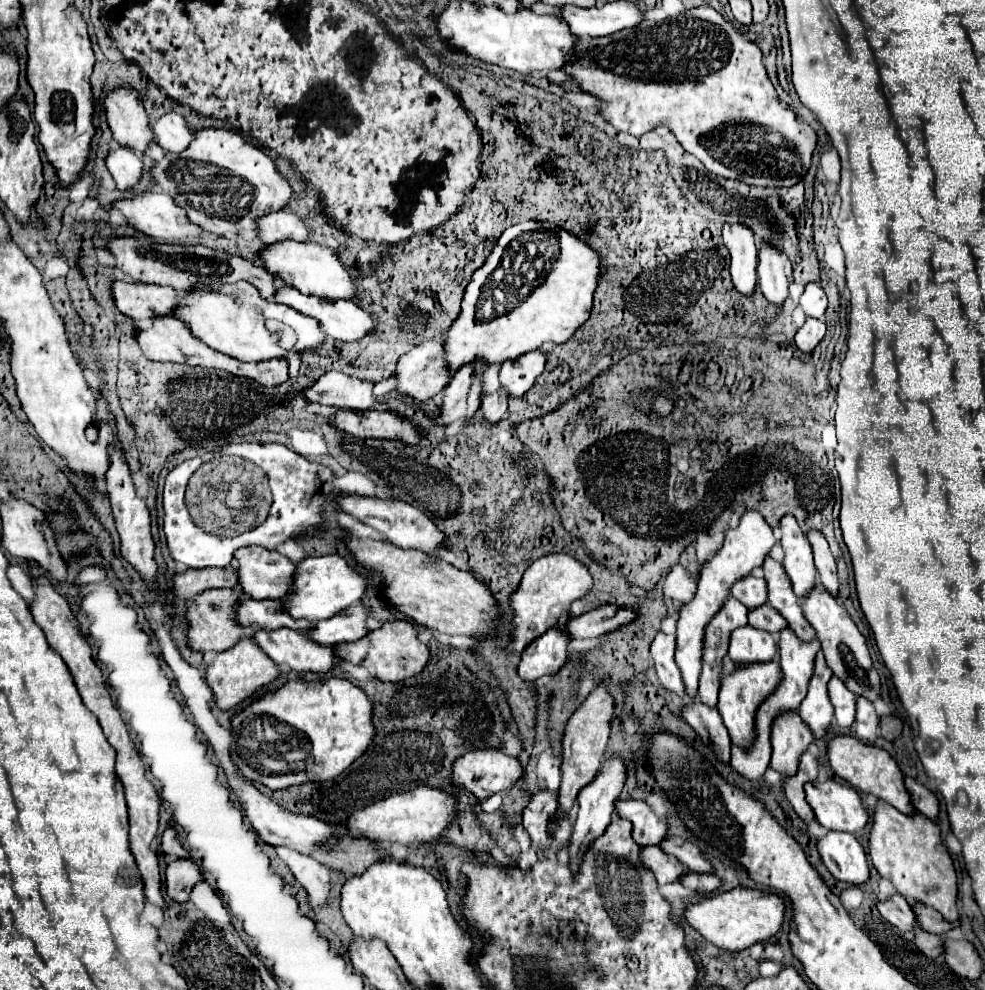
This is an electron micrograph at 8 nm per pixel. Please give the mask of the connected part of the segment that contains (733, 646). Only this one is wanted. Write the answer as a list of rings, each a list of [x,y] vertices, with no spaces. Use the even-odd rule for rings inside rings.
[[[750,625],[736,629],[730,637],[728,657],[734,665],[752,665],[772,661],[776,655],[776,645],[770,633],[762,633]]]

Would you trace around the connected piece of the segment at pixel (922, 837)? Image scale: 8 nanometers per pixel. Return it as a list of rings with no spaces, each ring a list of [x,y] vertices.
[[[878,801],[874,811],[874,825],[870,831],[870,859],[876,871],[882,877],[888,877],[906,901],[924,903],[942,913],[946,921],[958,921],[956,871],[934,821],[922,813],[908,817],[892,805]]]

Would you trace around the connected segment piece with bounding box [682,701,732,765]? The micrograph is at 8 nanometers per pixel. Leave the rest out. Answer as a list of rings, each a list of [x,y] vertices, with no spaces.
[[[694,701],[694,705],[684,707],[682,717],[686,723],[698,733],[702,743],[712,745],[716,757],[722,763],[730,763],[730,735],[726,733],[726,727],[722,725],[722,717],[716,709],[710,709],[708,705],[702,705],[700,701]]]

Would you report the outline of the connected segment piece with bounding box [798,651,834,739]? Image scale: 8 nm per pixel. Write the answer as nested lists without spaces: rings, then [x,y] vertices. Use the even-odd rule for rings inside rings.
[[[820,651],[816,655],[816,669],[814,669],[814,677],[810,681],[810,689],[806,699],[800,705],[800,717],[802,721],[808,725],[808,729],[814,733],[816,739],[822,739],[830,727],[830,721],[834,717],[834,707],[828,699],[828,691],[826,685],[832,677],[832,669],[826,665],[824,653]]]

